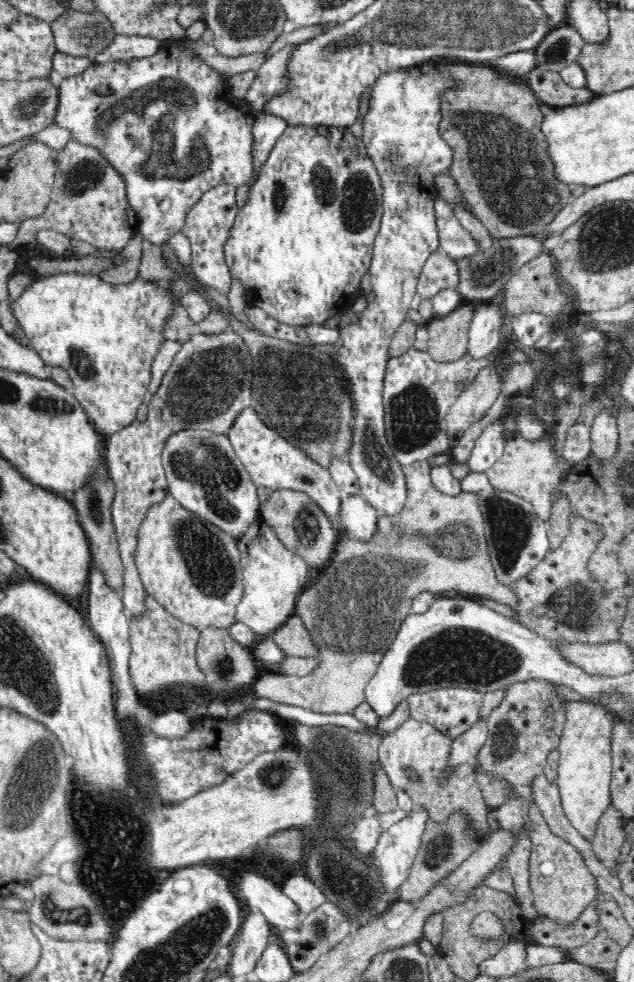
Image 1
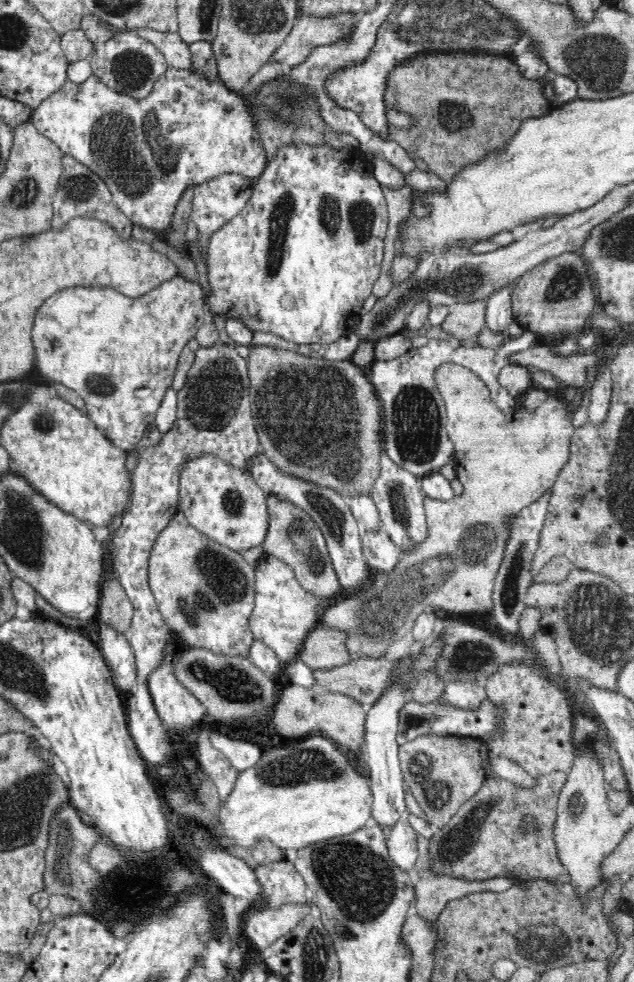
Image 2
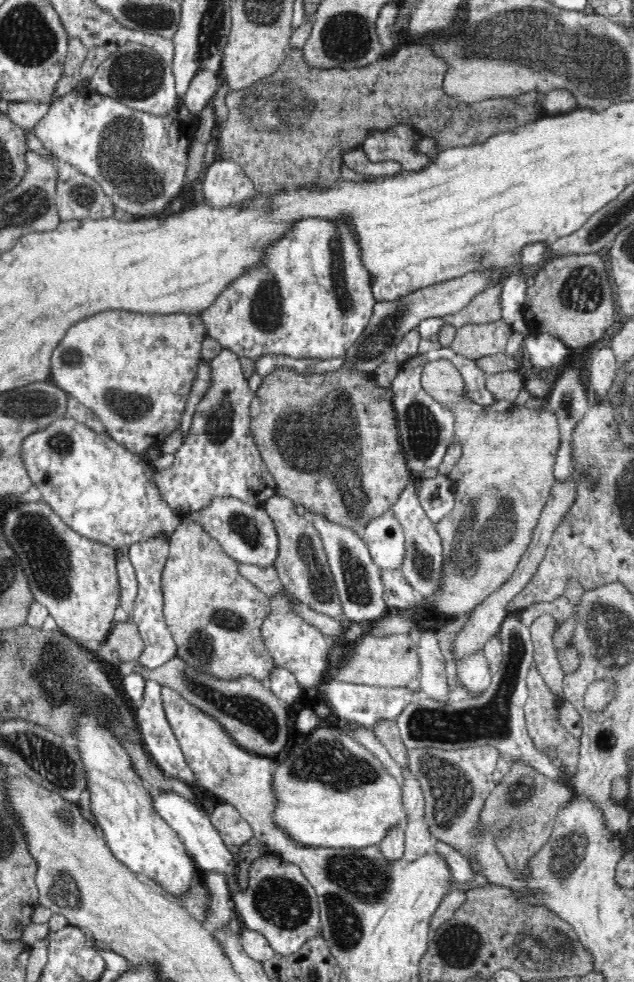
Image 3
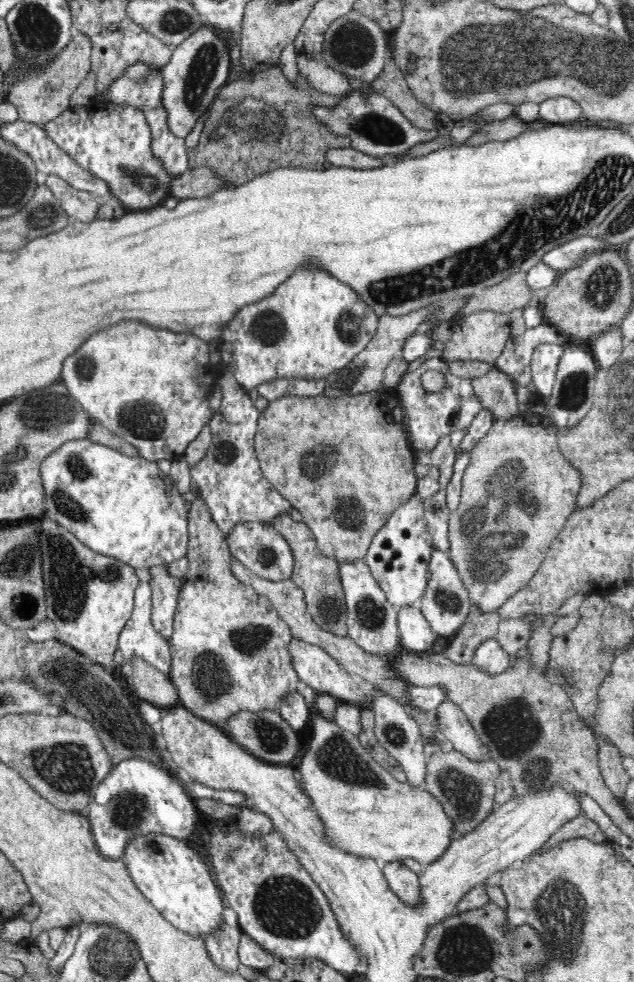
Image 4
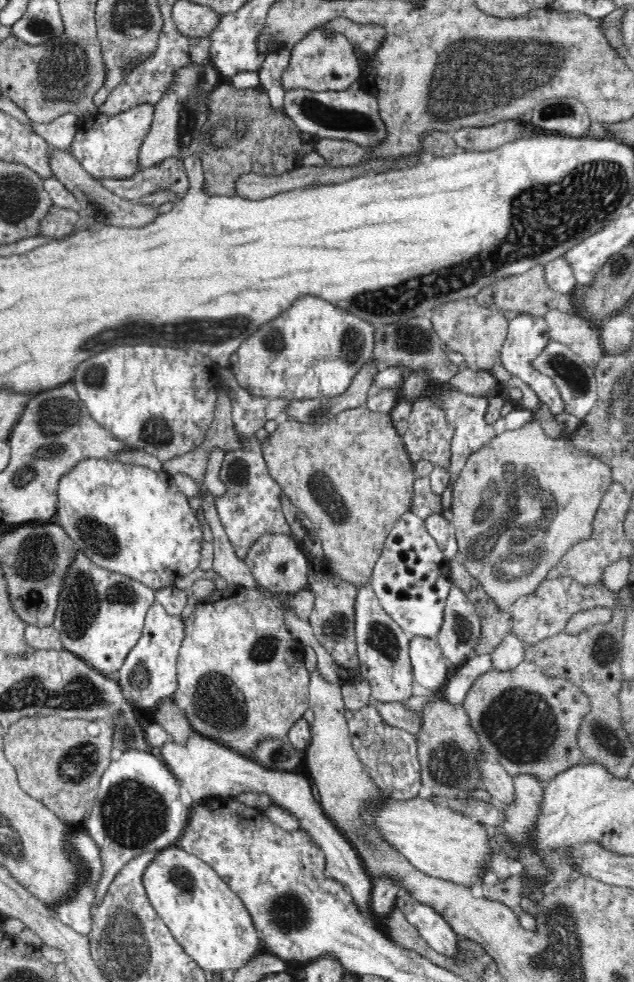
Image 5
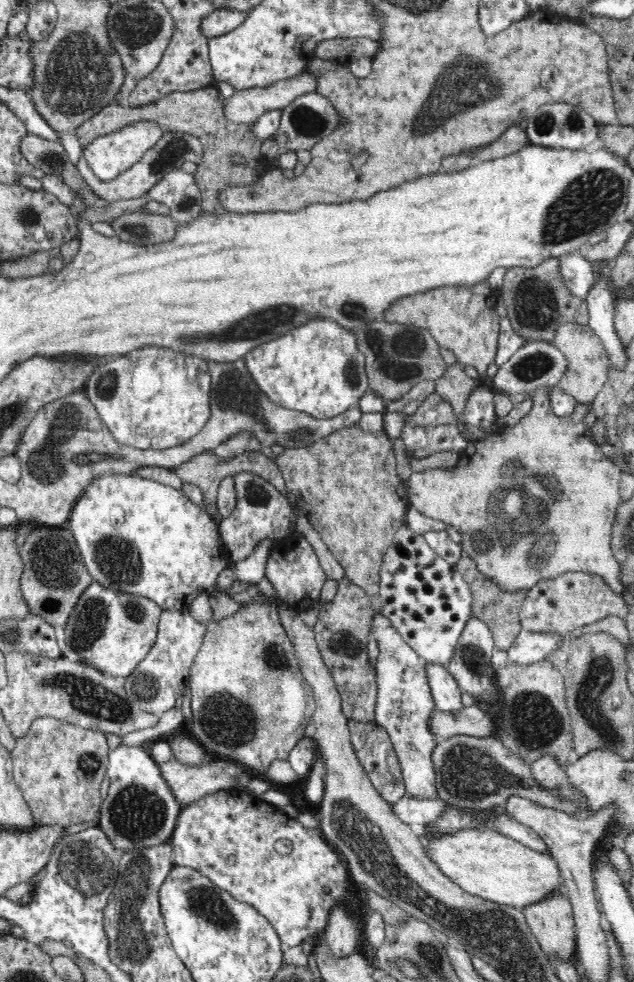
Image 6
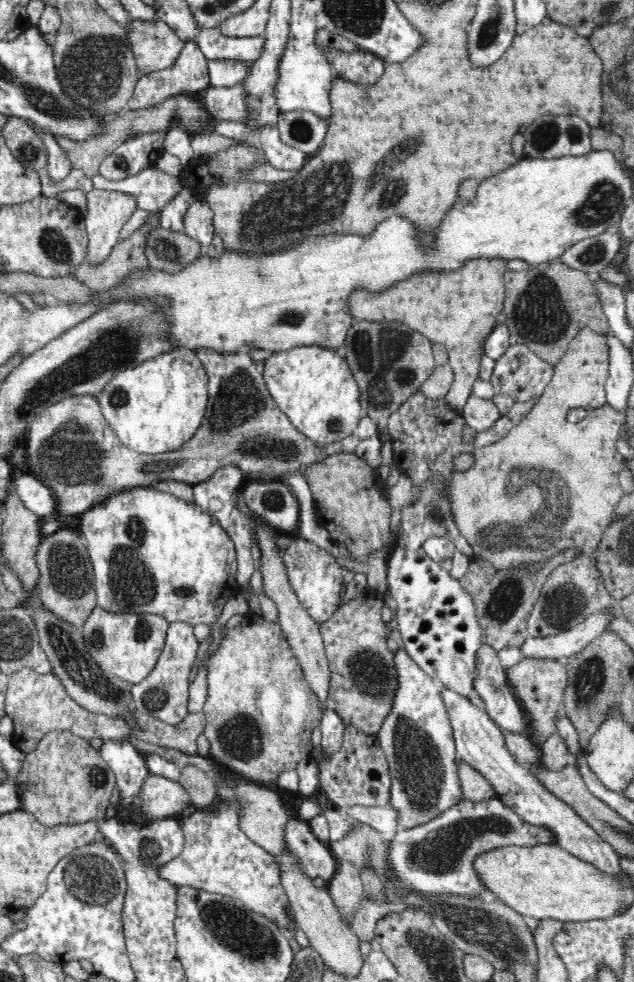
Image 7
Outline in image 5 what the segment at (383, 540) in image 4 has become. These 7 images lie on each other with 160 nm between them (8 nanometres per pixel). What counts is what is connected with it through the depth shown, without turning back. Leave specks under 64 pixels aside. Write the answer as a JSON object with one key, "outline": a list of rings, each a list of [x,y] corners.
{"outline":[[[411,510],[404,512],[392,530],[388,532],[370,576],[370,585],[384,612],[407,634],[436,639],[444,624],[444,608],[446,608],[452,582],[449,560],[445,558],[437,542],[427,531],[425,522]]]}

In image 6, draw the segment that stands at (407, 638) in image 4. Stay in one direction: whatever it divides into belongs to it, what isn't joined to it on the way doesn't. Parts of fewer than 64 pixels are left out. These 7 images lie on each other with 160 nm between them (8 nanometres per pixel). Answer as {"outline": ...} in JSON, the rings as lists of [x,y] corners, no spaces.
{"outline":[[[424,661],[426,667],[426,677],[435,708],[444,713],[456,715],[458,710],[462,710],[462,694],[464,693],[458,686],[457,680],[441,664],[431,664]]]}

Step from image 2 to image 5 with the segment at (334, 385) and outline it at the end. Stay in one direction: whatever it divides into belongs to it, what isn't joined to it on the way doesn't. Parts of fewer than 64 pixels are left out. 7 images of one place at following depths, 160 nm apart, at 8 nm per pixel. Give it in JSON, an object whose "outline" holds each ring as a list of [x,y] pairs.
{"outline":[[[366,404],[339,412],[329,420],[298,422],[291,418],[278,420],[275,432],[261,444],[268,473],[278,483],[291,504],[313,523],[322,540],[328,566],[343,580],[360,588],[370,583],[370,576],[384,546],[388,532],[404,512],[411,510],[414,462],[406,452],[403,439],[396,432],[391,415],[372,412]]]}

